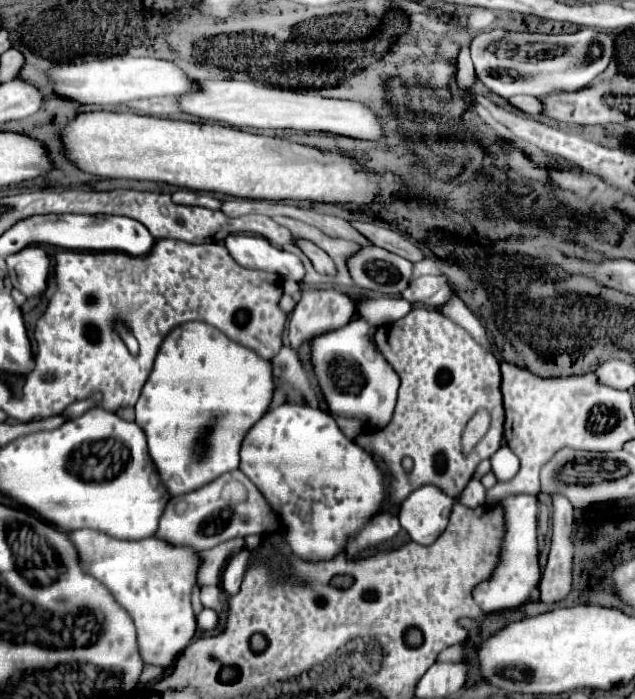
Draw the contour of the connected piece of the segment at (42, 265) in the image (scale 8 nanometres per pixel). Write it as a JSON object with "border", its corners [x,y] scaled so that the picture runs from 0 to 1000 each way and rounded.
{"border":[[[41,353],[35,362],[11,368],[9,378],[20,411],[41,425],[63,422],[72,413],[79,371],[63,353]]]}

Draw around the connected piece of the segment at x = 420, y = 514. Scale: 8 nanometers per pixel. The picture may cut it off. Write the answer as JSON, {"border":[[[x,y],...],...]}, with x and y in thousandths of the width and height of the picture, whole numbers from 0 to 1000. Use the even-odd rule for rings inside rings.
{"border":[[[683,694],[649,702],[630,722],[630,751],[658,780],[677,780],[702,757],[715,711]]]}

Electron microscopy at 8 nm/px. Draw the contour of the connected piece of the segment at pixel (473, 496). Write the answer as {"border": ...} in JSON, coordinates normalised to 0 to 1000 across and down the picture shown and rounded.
{"border":[[[746,685],[724,705],[724,720],[731,720],[734,725],[753,725],[762,720],[762,708],[765,708],[765,700],[759,697],[756,685]]]}

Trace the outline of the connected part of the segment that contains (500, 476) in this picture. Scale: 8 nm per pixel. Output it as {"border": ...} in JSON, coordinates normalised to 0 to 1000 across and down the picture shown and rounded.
{"border":[[[791,637],[775,654],[775,677],[781,682],[781,688],[803,688],[813,677],[816,677],[816,654],[809,648],[803,648],[803,642],[797,637]]]}

